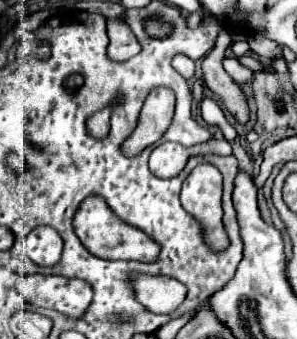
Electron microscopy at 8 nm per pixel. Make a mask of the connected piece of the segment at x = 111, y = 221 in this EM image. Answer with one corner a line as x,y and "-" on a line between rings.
89,197
83,203
83,209
79,209
79,213
75,215
73,225
75,225
75,231
81,243
93,255
101,259
127,259
127,261
145,261
147,263
147,261
155,261
159,253
159,245
155,245
155,241
151,241
143,231
123,225
123,221
113,217
111,209
107,209
107,205
99,201
99,197

